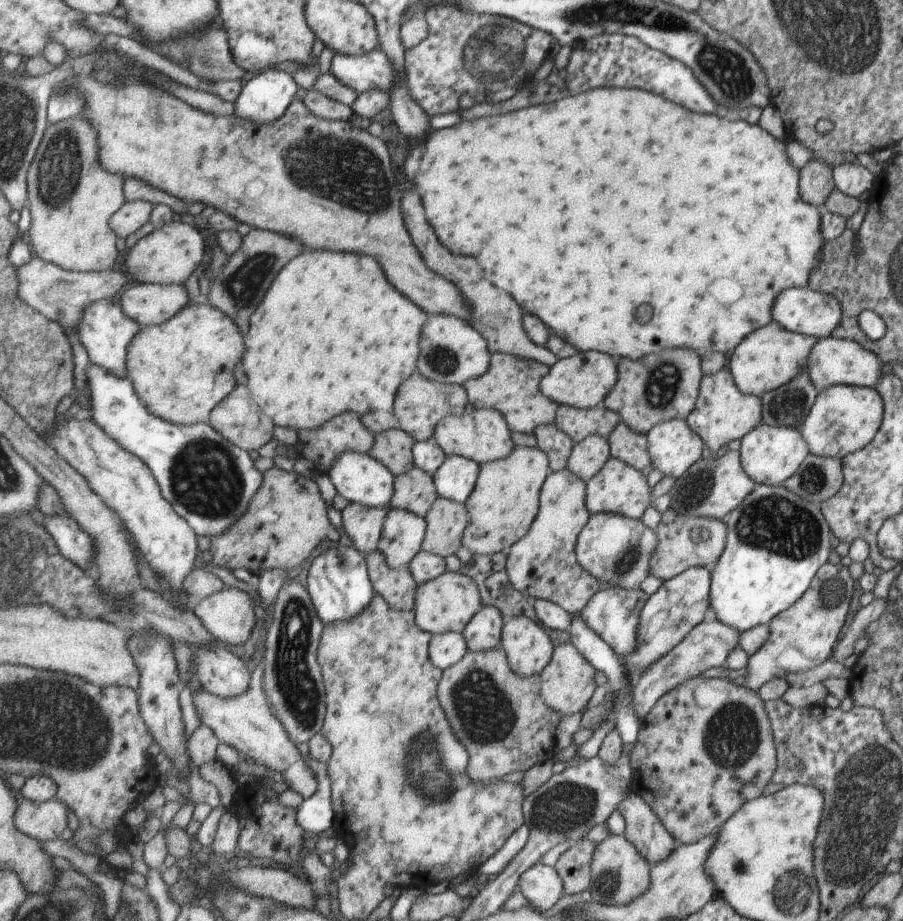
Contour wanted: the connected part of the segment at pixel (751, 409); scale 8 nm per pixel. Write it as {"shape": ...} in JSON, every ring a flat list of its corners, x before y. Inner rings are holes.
{"shape":[[718,370,710,375,704,375,700,383,700,392,693,410,684,418,689,428,701,436,705,446,712,455,731,440,741,440,749,431,761,424,760,399,746,395,731,380,732,375,727,370]]}

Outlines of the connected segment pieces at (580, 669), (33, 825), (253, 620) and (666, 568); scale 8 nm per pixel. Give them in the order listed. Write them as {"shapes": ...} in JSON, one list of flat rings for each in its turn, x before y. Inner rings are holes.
{"shapes":[[[567,641,561,643,553,650,547,666,539,673,542,699,555,712,559,711,562,715,575,714,587,704,587,700,593,694,593,674,593,664,589,660,585,662,585,656,575,646]],[[23,797,19,802,17,826,38,841,59,839,65,828,73,828,73,822,69,806,57,798,41,803]],[[225,586,223,590,216,592,213,596,196,602,193,611,209,629,209,632,225,645,245,644,251,638,255,624,257,624,255,600,251,598,249,592,239,590,239,588]],[[667,510,660,516,660,520,653,530,657,534,657,548,653,550,649,560,649,574,666,581,679,575,689,567,713,566,723,554,726,544,727,526,723,520,708,519,707,517,694,517,691,515,677,515,674,511]]]}

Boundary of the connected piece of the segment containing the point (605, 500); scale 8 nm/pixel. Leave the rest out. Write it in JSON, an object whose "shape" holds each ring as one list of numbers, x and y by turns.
{"shape":[[610,456,609,460,600,468,595,476,588,480,586,506,590,515,597,513,616,513,630,519,639,518,645,508,649,506,649,486,641,472,633,470,622,460]]}

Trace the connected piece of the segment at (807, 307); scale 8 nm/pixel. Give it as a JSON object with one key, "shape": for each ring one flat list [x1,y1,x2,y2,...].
{"shape":[[805,286,803,288,785,289,776,296,771,310,772,320,778,322,789,332,799,333,816,339,829,337,833,330,840,324,843,311,836,297,813,292,813,289]]}

